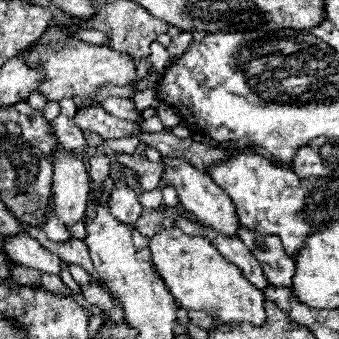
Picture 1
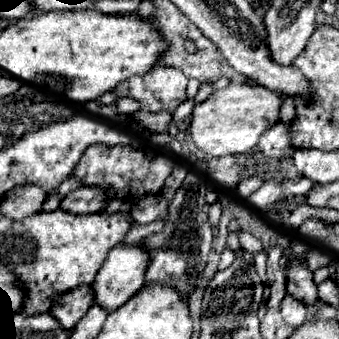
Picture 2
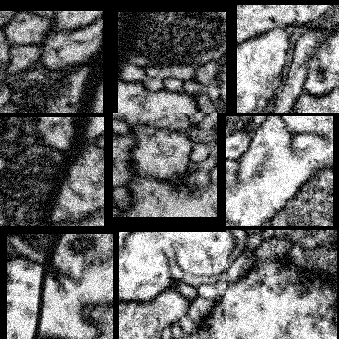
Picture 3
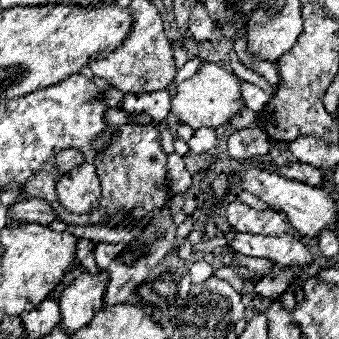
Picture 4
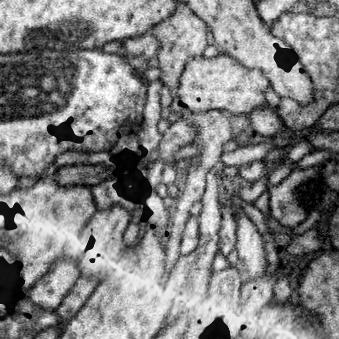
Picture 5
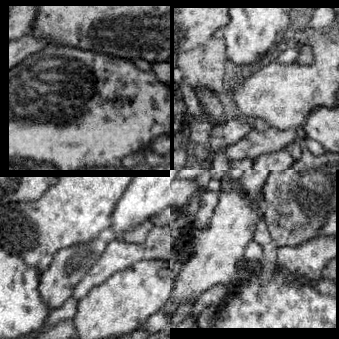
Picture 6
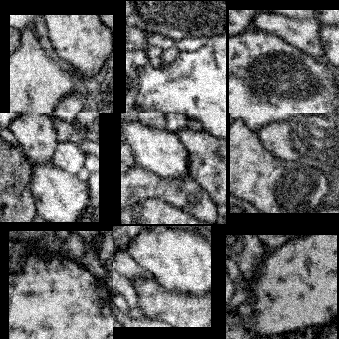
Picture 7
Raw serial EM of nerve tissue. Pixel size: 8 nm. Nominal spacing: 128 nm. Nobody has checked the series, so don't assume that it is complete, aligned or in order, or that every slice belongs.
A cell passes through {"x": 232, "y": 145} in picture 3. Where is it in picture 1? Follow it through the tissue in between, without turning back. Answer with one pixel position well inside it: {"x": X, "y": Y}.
{"x": 123, "y": 109}

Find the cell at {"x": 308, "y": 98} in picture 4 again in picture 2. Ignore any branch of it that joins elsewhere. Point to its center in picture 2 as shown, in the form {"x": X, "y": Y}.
{"x": 332, "y": 58}

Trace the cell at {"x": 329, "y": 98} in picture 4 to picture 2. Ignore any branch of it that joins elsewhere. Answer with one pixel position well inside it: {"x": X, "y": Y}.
{"x": 322, "y": 167}

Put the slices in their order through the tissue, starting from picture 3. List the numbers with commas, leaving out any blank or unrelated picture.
3, 7, 6, 1, 5, 2, 4

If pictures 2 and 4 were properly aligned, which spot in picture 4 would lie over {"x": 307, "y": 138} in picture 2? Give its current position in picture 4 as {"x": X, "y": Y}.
{"x": 295, "y": 124}

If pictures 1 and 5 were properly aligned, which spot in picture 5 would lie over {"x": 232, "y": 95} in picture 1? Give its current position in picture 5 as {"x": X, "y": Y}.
{"x": 88, "y": 108}

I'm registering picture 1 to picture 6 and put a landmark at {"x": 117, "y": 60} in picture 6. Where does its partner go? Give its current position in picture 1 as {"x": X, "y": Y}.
{"x": 218, "y": 34}

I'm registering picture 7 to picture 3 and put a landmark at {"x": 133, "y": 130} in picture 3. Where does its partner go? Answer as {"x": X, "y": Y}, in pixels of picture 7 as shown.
{"x": 166, "y": 116}

